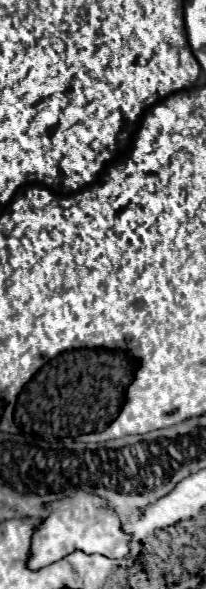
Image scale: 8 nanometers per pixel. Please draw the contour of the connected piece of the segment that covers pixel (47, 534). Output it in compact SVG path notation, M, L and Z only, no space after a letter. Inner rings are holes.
M78 492L78 496L70 500L60 500L58 504L50 504L50 514L38 526L38 532L32 536L30 548L30 568L42 568L60 560L62 556L82 550L86 554L104 554L110 558L122 558L128 552L130 536L126 536L120 528L120 518L114 512L100 512L102 500L94 500L94 496L86 496Z

